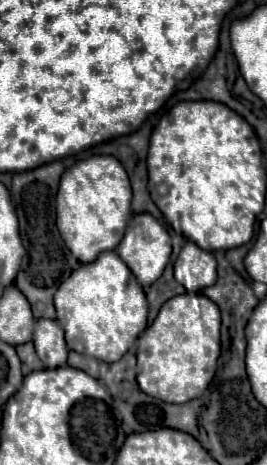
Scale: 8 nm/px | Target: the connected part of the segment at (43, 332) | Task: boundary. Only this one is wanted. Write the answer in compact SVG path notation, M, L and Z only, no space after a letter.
M36 320L32 342L36 346L38 358L46 368L60 368L66 364L68 346L64 342L64 332L56 320Z

